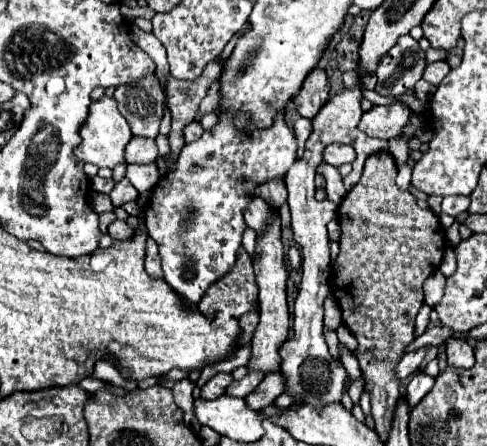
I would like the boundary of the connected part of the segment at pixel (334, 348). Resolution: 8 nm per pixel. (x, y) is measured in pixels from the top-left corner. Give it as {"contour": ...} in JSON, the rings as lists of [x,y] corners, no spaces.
{"contour":[[[324,327],[323,334],[325,336],[327,345],[329,347],[330,354],[332,355],[334,359],[338,359],[339,358],[339,352],[338,352],[339,340],[338,340],[336,332],[334,330],[330,330]]]}

